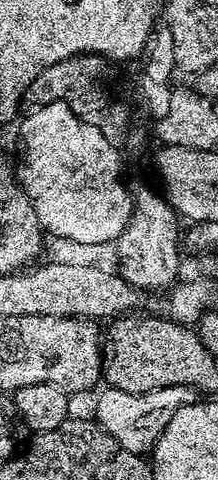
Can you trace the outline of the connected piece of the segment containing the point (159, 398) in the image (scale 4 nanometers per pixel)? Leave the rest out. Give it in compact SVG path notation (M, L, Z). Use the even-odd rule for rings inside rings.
M186 385L176 387L160 387L159 389L149 389L147 393L129 393L119 389L103 388L103 393L99 395L98 402L94 405L93 416L97 424L101 425L120 447L128 447L128 451L149 454L154 448L154 444L160 439L164 427L180 411L180 407L192 405L196 400L195 390Z

